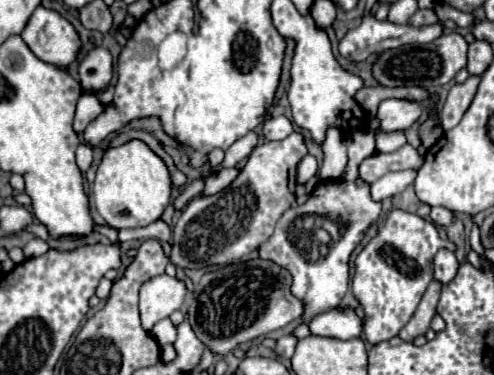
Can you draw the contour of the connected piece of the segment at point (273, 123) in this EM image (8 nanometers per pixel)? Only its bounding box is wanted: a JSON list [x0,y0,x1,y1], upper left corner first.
[262,117,294,139]

